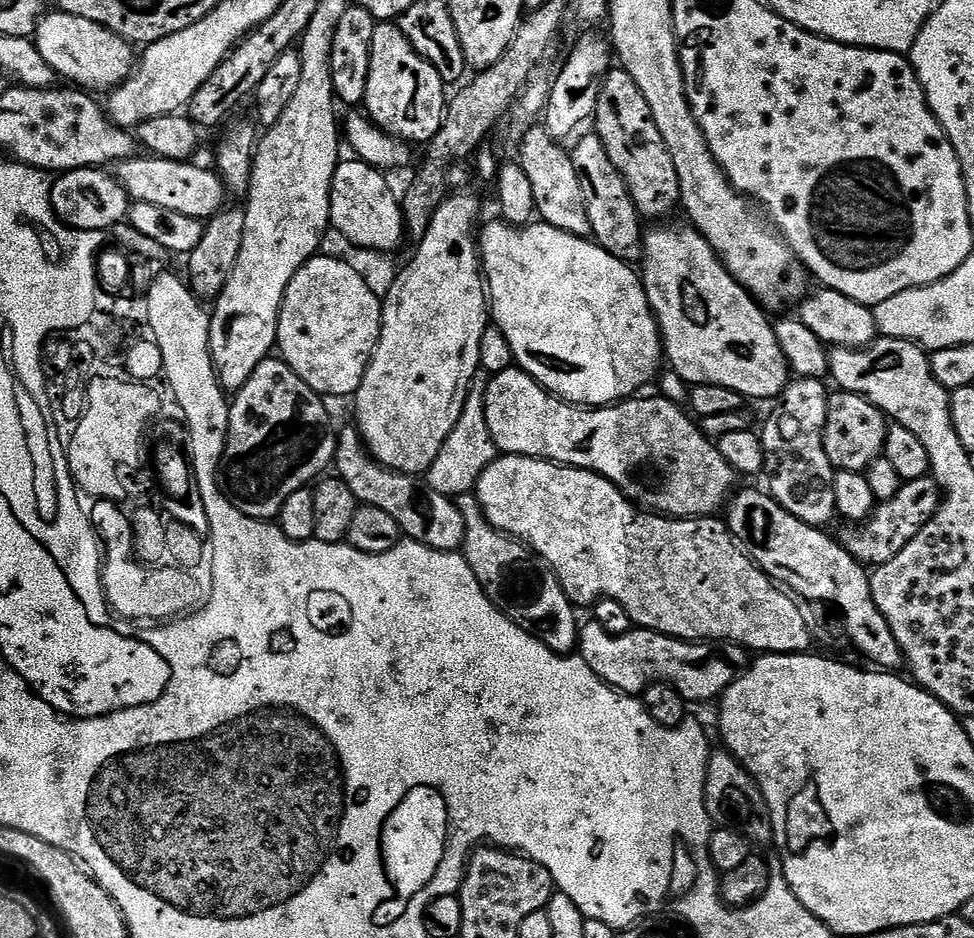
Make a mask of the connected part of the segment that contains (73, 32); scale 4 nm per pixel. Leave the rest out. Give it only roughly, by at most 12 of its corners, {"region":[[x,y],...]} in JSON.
{"region":[[52,10],[34,43],[61,81],[93,93],[134,71],[133,45]]}

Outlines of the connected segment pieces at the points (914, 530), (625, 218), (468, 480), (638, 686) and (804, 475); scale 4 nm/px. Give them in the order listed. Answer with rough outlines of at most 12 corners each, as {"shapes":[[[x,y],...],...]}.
{"shapes":[[[931,475],[903,481],[838,539],[865,566],[885,564],[940,509]],[[599,136],[570,148],[591,239],[642,256],[642,217]],[[476,370],[463,412],[426,473],[449,498],[497,459]],[[580,624],[578,655],[625,696],[723,696],[745,649]],[[796,378],[764,424],[767,491],[804,524],[837,515],[829,389]]]}

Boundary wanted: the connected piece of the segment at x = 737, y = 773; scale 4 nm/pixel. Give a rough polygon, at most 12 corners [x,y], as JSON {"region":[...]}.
{"region":[[727,750],[713,751],[704,801],[716,828],[773,839],[762,790]]}

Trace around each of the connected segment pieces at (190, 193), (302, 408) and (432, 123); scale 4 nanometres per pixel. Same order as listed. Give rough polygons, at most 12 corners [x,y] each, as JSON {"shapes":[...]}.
{"shapes":[[[148,154],[114,176],[135,202],[207,222],[224,181],[196,162]],[[280,358],[228,409],[216,484],[255,520],[336,455],[325,397]],[[399,23],[370,38],[368,119],[427,145],[446,111],[446,85]]]}

